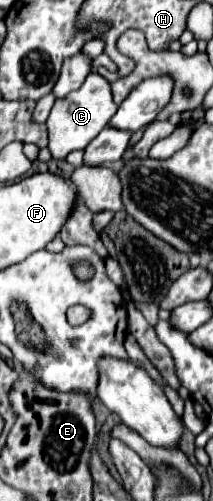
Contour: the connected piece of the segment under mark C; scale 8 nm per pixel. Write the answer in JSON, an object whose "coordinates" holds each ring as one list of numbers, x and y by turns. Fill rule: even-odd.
{"coordinates":[[89,74,83,86,75,92,71,92,65,100,57,100,51,108,47,128,49,128,49,150,55,160,65,160,69,152,83,150,91,138,95,138,111,120,111,116,117,112,117,106,111,98,111,88,105,78,99,74]]}

